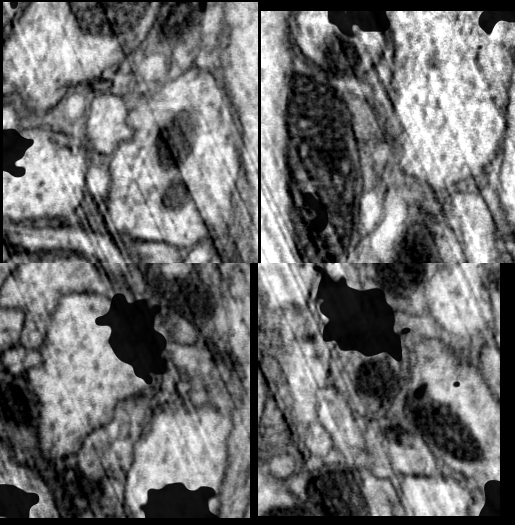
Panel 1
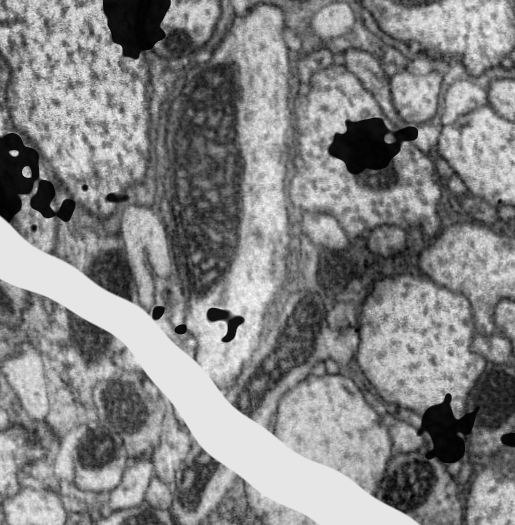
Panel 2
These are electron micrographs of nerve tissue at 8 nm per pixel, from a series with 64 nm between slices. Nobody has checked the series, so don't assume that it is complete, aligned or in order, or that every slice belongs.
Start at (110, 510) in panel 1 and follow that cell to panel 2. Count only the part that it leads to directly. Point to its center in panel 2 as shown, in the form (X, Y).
(406, 439)

